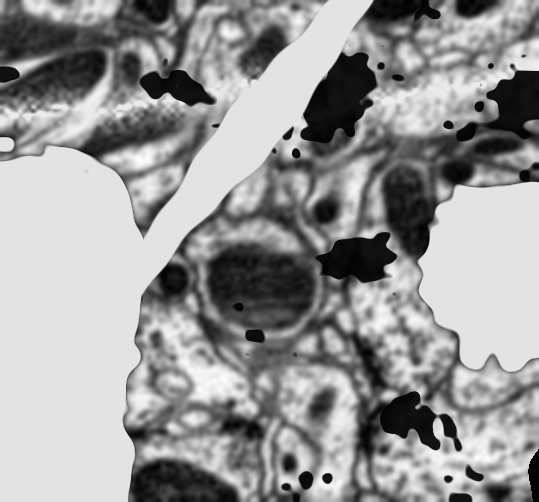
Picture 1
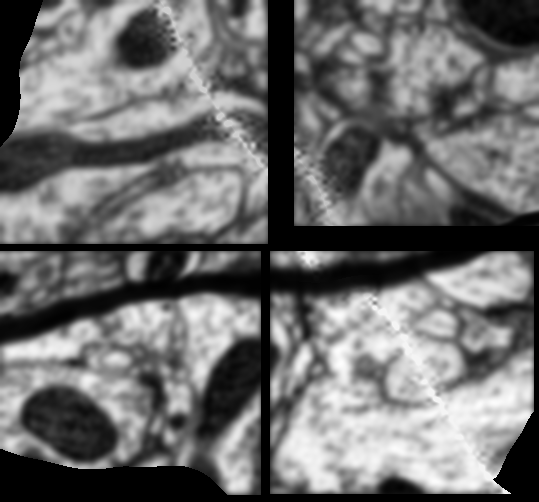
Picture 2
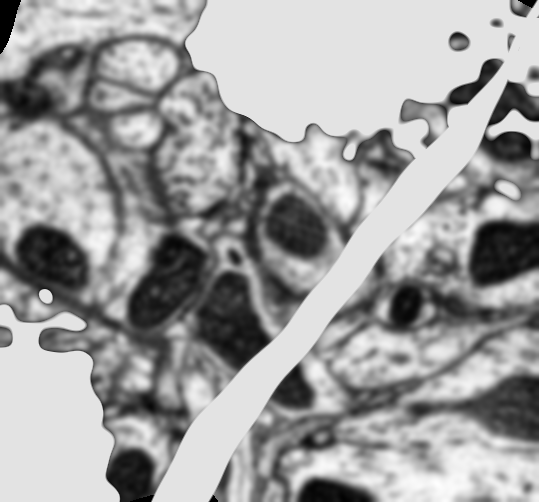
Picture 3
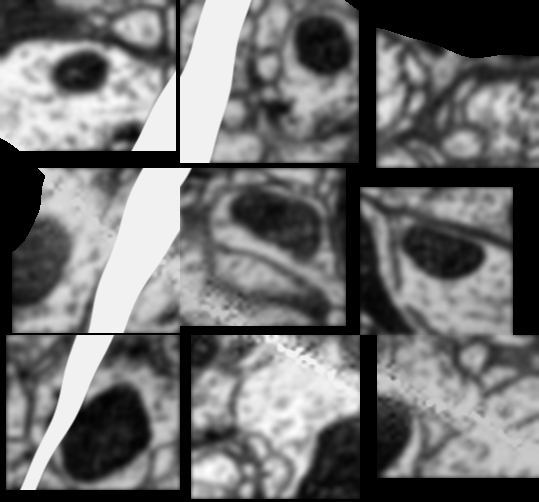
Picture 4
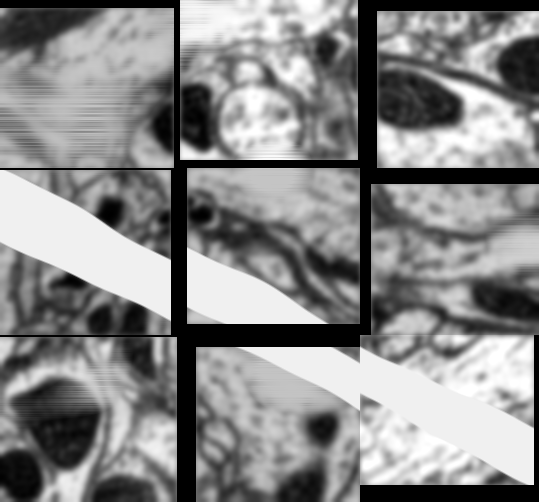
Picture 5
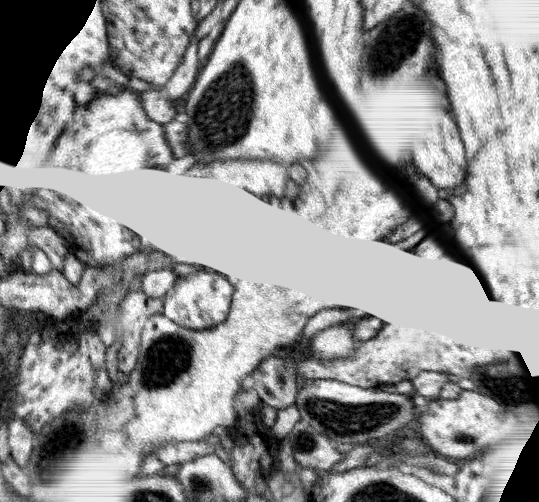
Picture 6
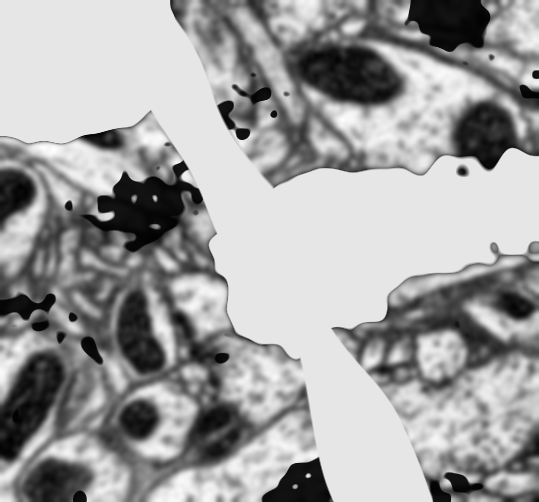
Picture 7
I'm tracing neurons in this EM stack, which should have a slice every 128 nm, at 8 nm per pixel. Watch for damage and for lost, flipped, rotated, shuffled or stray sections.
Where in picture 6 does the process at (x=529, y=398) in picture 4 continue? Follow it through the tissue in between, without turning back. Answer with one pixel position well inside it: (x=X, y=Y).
(x=436, y=145)

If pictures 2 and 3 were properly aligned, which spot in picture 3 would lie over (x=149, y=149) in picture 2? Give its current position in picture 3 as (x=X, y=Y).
(x=392, y=408)

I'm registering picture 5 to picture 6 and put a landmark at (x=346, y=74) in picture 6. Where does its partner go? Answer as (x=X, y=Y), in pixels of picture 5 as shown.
(x=494, y=273)

